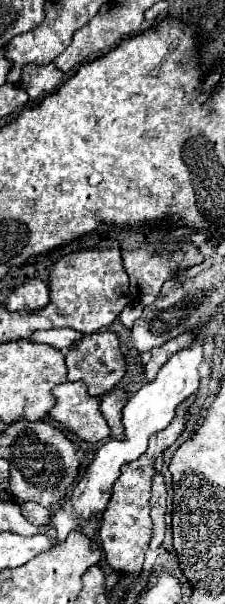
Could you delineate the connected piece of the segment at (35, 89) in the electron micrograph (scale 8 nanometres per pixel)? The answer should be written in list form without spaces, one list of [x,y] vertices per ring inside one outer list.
[[[25,65],[19,87],[27,91],[31,99],[37,99],[57,89],[61,85],[61,79],[63,79],[63,73],[53,65],[43,65],[43,67]]]

